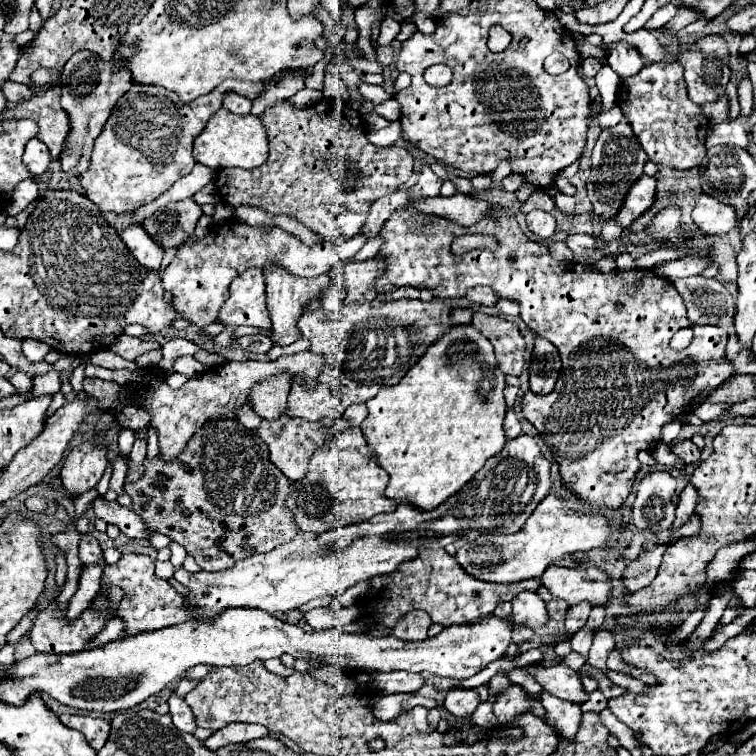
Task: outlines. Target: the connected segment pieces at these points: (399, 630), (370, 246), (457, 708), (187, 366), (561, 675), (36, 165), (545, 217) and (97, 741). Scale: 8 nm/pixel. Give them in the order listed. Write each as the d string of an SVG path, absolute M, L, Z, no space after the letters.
M409 611L399 619L395 631L367 631L367 635L395 635L402 640L423 640L428 637L431 617L425 611Z
M373 237L373 239L369 239L367 243L365 243L365 247L355 255L355 261L363 261L363 259L369 259L369 257L375 257L377 255L377 251L379 251L379 239L377 237Z
M453 687L447 691L445 695L445 709L457 717L465 717L465 715L473 715L473 711L477 709L477 705L481 703L479 695L475 689L459 689Z
M181 357L181 359L177 359L177 361L173 363L173 369L175 369L177 373L183 373L183 375L187 375L189 379L193 379L193 377L199 377L203 371L207 371L207 365L199 363L195 357Z
M535 661L523 667L547 693L559 697L559 699L567 699L567 701L575 701L575 703L583 703L587 699L587 693L583 693L581 687L581 679L579 675L559 663L559 665L543 665L543 661Z
M31 139L25 147L23 163L27 165L27 169L33 177L41 177L51 163L51 155L49 155L49 149L45 147L45 143L41 143L39 139Z
M535 209L527 213L527 229L537 237L551 237L555 233L555 217L547 211Z
M61 715L61 723L65 723L71 729L79 729L89 745L99 751L103 747L103 743L107 741L107 735L111 731L111 721L101 719L101 717L83 717L83 715Z

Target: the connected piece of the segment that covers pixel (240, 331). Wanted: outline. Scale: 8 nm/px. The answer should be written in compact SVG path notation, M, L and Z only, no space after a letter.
M240 326L237 327L237 329L234 331L233 333L233 338L241 338L245 335L253 335L253 334L257 334L257 333L261 333L263 335L267 335L267 337L273 337L273 331L271 331L271 329L269 329L269 331L264 331L260 328L256 328L256 327L251 327L251 326Z

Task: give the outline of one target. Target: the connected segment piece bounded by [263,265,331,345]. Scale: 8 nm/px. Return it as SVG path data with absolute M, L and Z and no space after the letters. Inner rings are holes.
M267 265L265 269L265 285L267 285L267 309L273 321L273 331L275 331L275 343L277 345L289 345L293 341L299 339L299 331L297 331L297 321L299 315L303 315L303 307L319 295L319 291L329 283L331 279L331 271L315 277L315 279L303 279L299 275L291 275L287 271L283 271L283 267L271 267Z

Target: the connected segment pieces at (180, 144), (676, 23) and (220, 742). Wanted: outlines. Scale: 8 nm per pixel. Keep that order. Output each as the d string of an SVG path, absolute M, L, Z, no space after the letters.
M133 83L115 105L115 111L111 111L101 135L95 139L91 165L85 175L79 177L87 191L85 195L99 205L101 211L113 213L135 211L157 199L175 181L191 173L195 165L191 155L195 135L201 135L209 117L221 107L225 93L231 89L233 87L223 89L219 85L191 103L179 103L175 91Z
M683 7L683 9L679 9L679 13L665 25L665 27L669 27L671 31L681 31L683 27L687 27L689 23L695 23L699 19L699 11L691 11L689 7Z
M231 723L231 725L215 731L205 741L205 747L215 751L215 749L229 745L229 743L245 743L245 741L251 741L251 739L265 737L267 733L269 733L267 727L259 727L259 725L253 725L253 723Z

